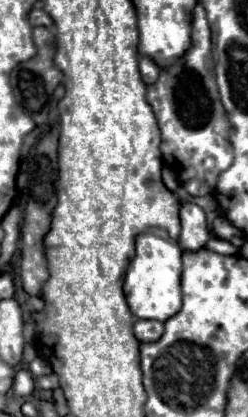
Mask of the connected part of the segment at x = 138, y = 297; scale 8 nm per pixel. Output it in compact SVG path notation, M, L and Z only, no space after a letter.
M141 233L135 241L135 257L125 277L125 297L131 313L137 319L167 321L181 309L181 255L183 251L173 241L165 241L153 233Z

